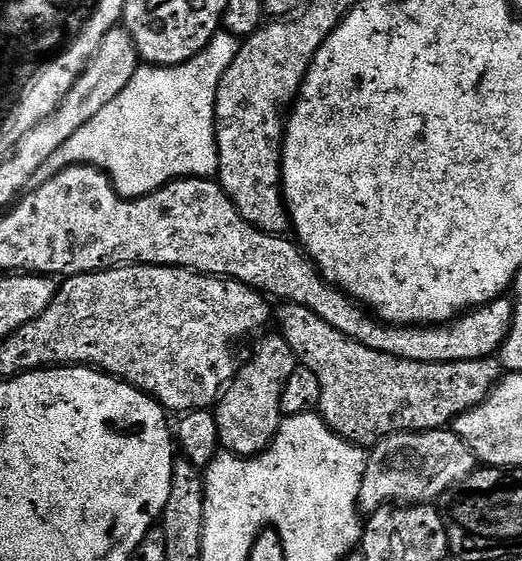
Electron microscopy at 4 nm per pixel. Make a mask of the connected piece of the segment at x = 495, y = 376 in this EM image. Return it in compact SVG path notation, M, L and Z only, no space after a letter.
M288 302L279 305L279 307L279 310L278 307L276 310L276 322L278 318L278 326L282 329L279 330L281 337L285 338L286 343L290 345L294 357L298 359L299 363L312 368L312 372L316 372L316 377L320 379L320 404L318 405L317 413L325 420L326 425L334 433L338 434L341 438L345 438L346 441L354 443L355 446L373 448L393 434L423 434L426 430L440 430L449 427L461 414L476 409L493 392L494 387L504 377L504 367L497 357L485 358L484 360L464 360L463 362L453 362L452 364L424 364L423 362L404 360L396 356L388 356L384 352L376 352L372 348L364 348L364 344L344 336L336 328L332 328L332 324L320 320L320 316L316 316L316 312L312 312L300 304Z

